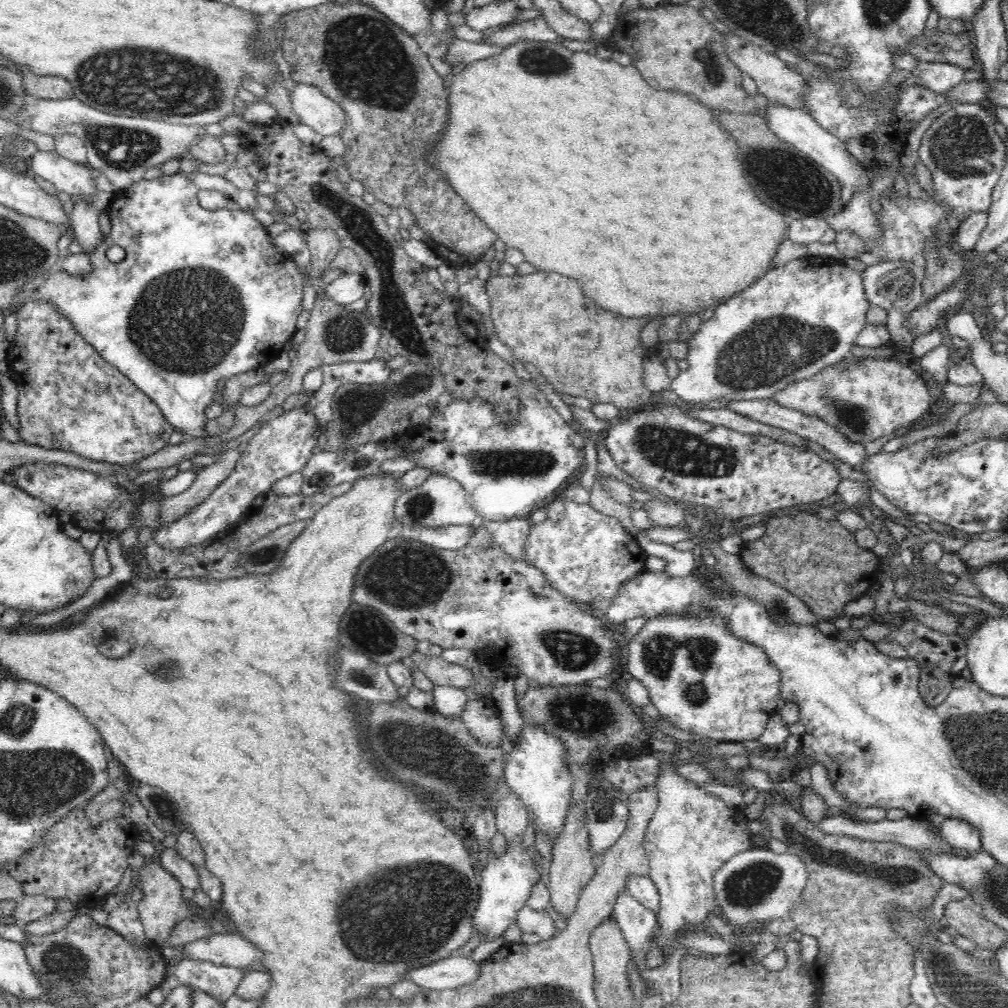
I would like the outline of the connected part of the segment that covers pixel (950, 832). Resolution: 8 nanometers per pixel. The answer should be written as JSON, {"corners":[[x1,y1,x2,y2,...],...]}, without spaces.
{"corners":[[946,819,940,827,941,839,953,848,974,853,982,850,980,832,959,819]]}

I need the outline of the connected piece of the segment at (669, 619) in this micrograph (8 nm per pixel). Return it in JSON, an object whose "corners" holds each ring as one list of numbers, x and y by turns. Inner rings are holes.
{"corners":[[686,610,686,612,680,613,680,615,674,615,673,613,672,615,661,615,650,618,638,632,632,636,626,648,623,649,625,653,624,666,627,671,626,676,642,682,648,689,652,704,656,706,660,714,663,714,665,718,673,722,679,729,694,732,694,734,700,734,700,736,706,736,706,738,715,738,718,741,742,741,749,746,756,744,766,728,767,720,774,712,778,712,777,702,781,696,782,686,782,675,779,668,767,657,766,652,760,649,757,644,752,644,736,636,735,632,732,632,730,621,724,619,722,615,718,615,717,612,710,610,710,612,696,614,695,610]]}

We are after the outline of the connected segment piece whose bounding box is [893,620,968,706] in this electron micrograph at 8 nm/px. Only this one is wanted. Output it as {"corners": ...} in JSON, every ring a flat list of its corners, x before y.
{"corners":[[916,620,903,621,899,628,894,629,893,636,905,648,907,656,918,663,921,697,929,705,942,704,951,692,954,680,959,679,961,670,968,666,967,642,956,633,944,634]]}

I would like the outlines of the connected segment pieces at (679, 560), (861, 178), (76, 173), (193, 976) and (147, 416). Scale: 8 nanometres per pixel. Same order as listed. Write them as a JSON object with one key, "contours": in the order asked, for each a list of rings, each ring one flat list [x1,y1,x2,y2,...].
{"contours":[[[638,532,636,535,639,547,648,554,656,556,665,561,665,567,662,570,664,574,672,578,680,578,692,574,696,568,698,560,692,554,692,551,678,551,672,545,662,544,650,540,644,532]],[[767,98,764,119,770,127,770,131,779,138,790,143,794,148,804,151,810,158,820,163,828,172,831,172,841,182,840,203,842,208,850,200,850,196,856,190,862,190,864,184,870,184,870,176,862,163,854,159,846,143,836,139,826,132,815,120,814,117,800,108,790,108,785,104,777,104]],[[36,150,32,156,27,156,27,159,35,174,42,176,42,178,48,182,52,182,57,190,61,190,62,192,75,194,76,197,88,198,96,192,96,187,100,187,100,185,94,185,92,174,95,174,95,172,89,165,83,163,78,164,66,158,62,158,56,150]],[[182,960,175,964,167,964,166,967,167,977,173,976,179,984,206,991,221,1003,226,1002,236,992,244,971,238,967,202,960]],[[28,301,17,310,17,332,9,342,8,374,18,390,18,434,26,444,75,452,87,459,132,464,160,450,168,442,173,426,158,405,122,372,106,363,95,349,80,338,72,323,48,304]]]}

